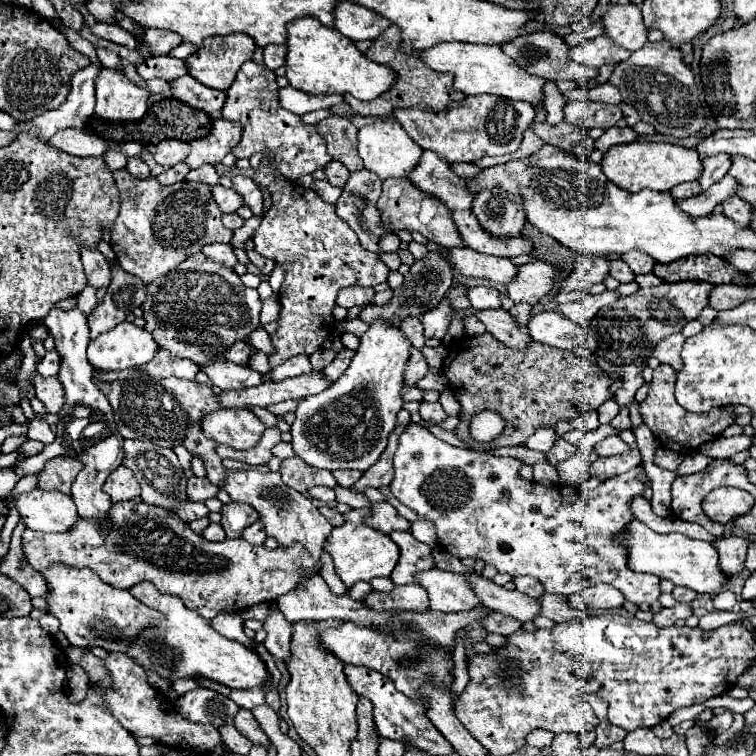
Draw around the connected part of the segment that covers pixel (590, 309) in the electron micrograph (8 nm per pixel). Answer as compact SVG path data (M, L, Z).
M605 291L601 295L585 295L583 299L577 299L573 303L567 303L567 305L559 305L557 311L565 317L569 317L571 321L577 321L579 325L585 325L589 323L597 311L605 305L611 305L619 299L619 293L617 291Z

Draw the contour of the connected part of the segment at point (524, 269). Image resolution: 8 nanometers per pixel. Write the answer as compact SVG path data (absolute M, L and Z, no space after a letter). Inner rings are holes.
M531 261L527 265L521 265L517 277L505 287L515 303L527 301L531 305L537 305L545 295L553 291L555 277L557 271L553 269L553 265L545 261Z

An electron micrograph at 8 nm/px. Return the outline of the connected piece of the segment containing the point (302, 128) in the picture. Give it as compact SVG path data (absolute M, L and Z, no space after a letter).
M247 61L239 73L235 83L225 91L227 101L223 105L223 117L229 121L239 121L243 125L243 139L231 151L237 159L251 157L253 153L273 153L275 167L291 181L301 175L313 173L317 169L325 169L331 161L327 153L327 145L317 131L317 125L305 125L299 115L283 109L279 105L279 85L275 81L275 73L269 71L265 65L257 65Z

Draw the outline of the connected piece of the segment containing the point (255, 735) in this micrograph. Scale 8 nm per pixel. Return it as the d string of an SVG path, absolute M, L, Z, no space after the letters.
M241 709L239 715L235 715L233 725L237 727L237 731L239 731L241 735L245 735L247 739L251 739L255 745L257 745L257 743L261 743L261 745L265 745L265 747L269 745L269 737L261 731L261 727L259 727L259 723L255 721L255 717L253 717L251 711Z

